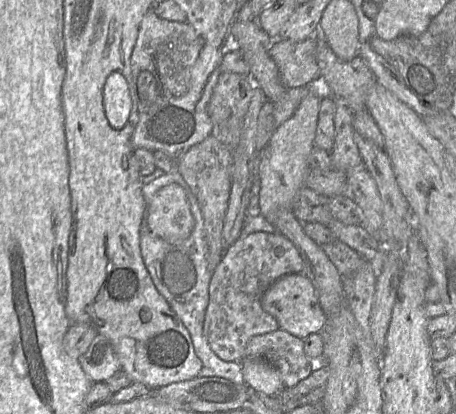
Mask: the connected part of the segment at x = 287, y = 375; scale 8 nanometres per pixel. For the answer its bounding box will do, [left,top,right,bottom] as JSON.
[244,328,315,388]

